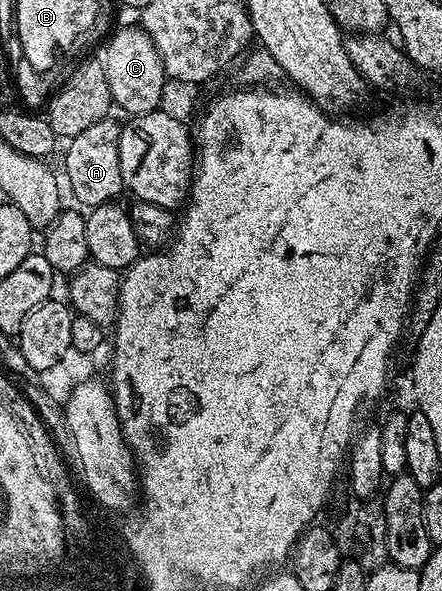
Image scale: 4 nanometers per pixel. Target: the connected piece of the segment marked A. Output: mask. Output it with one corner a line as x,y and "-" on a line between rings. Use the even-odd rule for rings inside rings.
108,116
69,139
64,156
64,170
70,188
81,207
102,206
106,202
117,199
116,196
120,192
123,193
125,186
123,176
120,174
121,131
121,123

